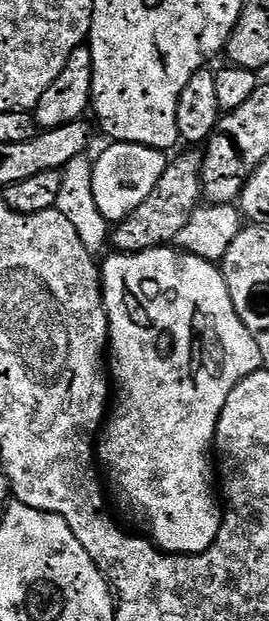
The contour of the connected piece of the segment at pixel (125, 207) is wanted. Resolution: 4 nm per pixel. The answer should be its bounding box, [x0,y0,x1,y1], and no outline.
[93,142,168,223]

